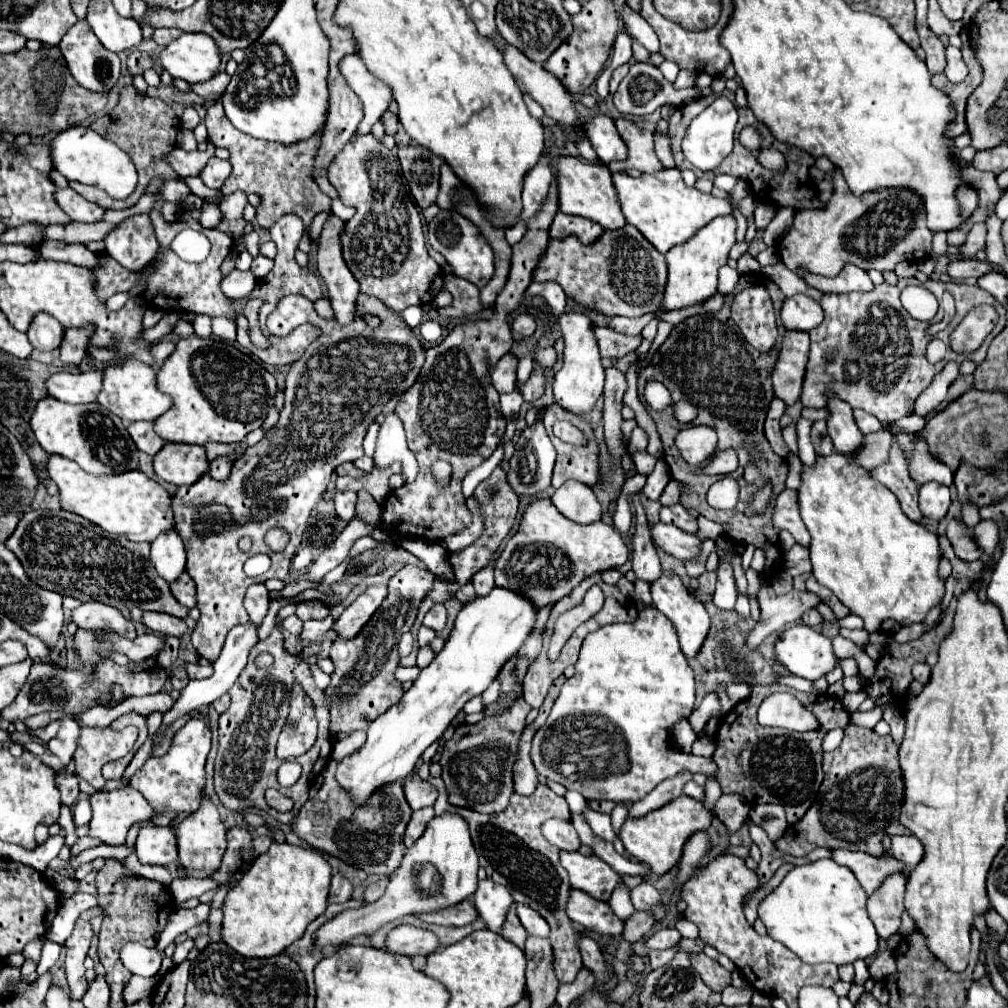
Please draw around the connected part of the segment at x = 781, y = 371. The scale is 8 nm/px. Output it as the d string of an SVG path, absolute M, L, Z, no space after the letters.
M789 330L783 338L783 348L773 370L773 390L787 406L793 406L801 398L801 386L805 376L805 362L809 360L809 334Z

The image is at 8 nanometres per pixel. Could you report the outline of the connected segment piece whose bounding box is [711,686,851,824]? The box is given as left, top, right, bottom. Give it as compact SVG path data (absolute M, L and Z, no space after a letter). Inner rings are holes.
M753 686L753 694L739 702L731 712L727 712L715 736L717 750L713 762L717 764L717 782L721 784L723 794L739 794L751 806L777 802L785 806L787 822L797 824L809 806L813 804L819 786L823 782L821 770L821 742L825 734L837 726L845 728L849 724L849 712L843 708L841 700L831 694L807 694L807 710L811 710L819 722L817 730L809 732L789 732L783 728L765 728L757 722L757 708L761 700L769 694L769 686Z

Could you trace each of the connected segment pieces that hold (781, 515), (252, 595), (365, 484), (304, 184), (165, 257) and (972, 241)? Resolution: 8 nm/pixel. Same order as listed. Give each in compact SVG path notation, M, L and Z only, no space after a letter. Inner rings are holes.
M785 490L779 494L775 506L773 506L773 522L775 528L781 530L781 524L791 524L793 530L805 530L805 524L799 518L799 506L797 506L797 492Z
M253 584L253 586L247 590L245 608L247 608L247 612L249 612L251 622L261 624L261 620L263 620L265 614L267 614L267 608L269 608L269 592L267 592L267 588L265 588L263 584Z
M395 462L391 464L389 468L379 468L379 466L373 466L373 470L369 474L365 474L363 478L343 478L339 476L337 478L337 490L367 490L377 504L381 504L389 494L391 494L391 488L389 488L389 478L393 474L401 472L401 464Z
M219 100L207 108L205 124L209 130L209 140L215 144L215 148L227 148L231 152L229 162L233 166L233 172L225 180L221 192L231 194L231 192L243 190L243 192L257 194L261 198L261 206L257 206L257 216L255 216L259 226L263 228L271 226L277 218L281 218L287 212L295 212L305 222L305 226L309 226L311 220L319 212L331 210L331 198L325 196L311 178L311 168L313 168L313 160L319 148L321 132L315 138L309 138L295 146L283 146L277 142L257 140L253 136L239 132L229 122Z
M157 202L157 206L153 208L153 212L149 214L151 220L153 220L153 226L155 226L155 232L157 232L157 240L159 240L159 254L157 254L157 262L159 266L155 268L155 272L149 276L147 280L147 288L143 292L143 298L147 300L147 304L153 304L161 310L177 310L177 312L195 312L195 314L207 314L211 318L215 316L227 316L227 318L235 318L235 312L233 308L229 306L229 298L223 296L221 288L219 288L219 282L221 282L221 262L231 254L231 248L233 248L233 238L227 236L225 232L219 232L219 230L203 230L195 220L189 220L189 222L165 222L161 218L161 202ZM183 228L195 228L195 230L203 230L203 234L209 236L209 242L211 242L211 254L207 256L207 260L199 262L199 264L189 264L185 260L181 260L171 248L169 244L173 242L173 238L183 230Z
M975 224L975 228L971 228L971 232L967 234L965 246L961 246L961 252L965 254L965 258L975 258L979 250L985 250L985 236L987 236L985 224Z

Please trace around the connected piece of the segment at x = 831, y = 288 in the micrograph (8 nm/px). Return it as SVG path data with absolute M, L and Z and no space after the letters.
M847 264L839 276L825 278L815 274L803 274L801 276L809 286L821 290L823 294L849 294L849 292L869 292L873 290L873 282L867 276L865 270Z

